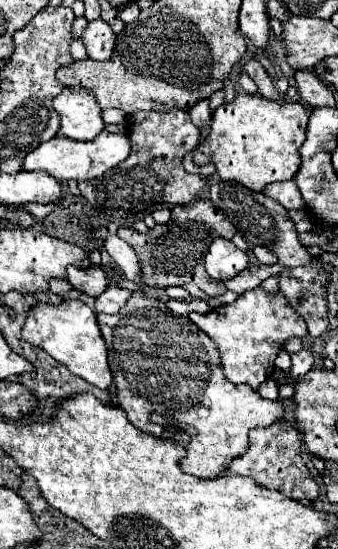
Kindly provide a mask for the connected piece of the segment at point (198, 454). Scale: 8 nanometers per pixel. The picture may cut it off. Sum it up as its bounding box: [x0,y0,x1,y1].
[97,291,283,479]

